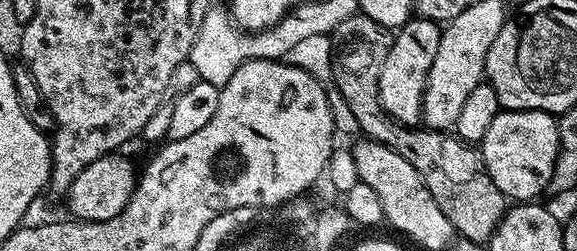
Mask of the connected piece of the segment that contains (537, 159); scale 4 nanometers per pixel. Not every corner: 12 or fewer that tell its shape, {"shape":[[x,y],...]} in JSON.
{"shape":[[502,110],[480,153],[515,203],[549,187],[555,115]]}

